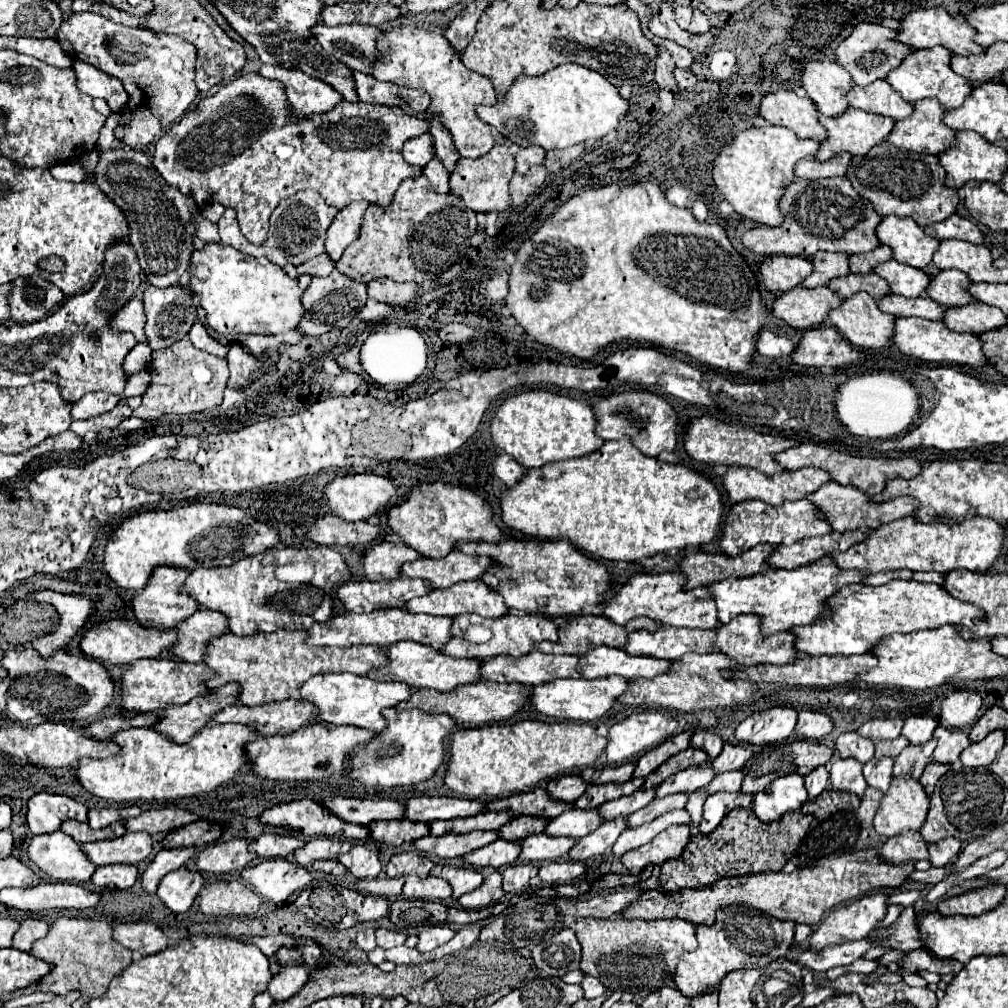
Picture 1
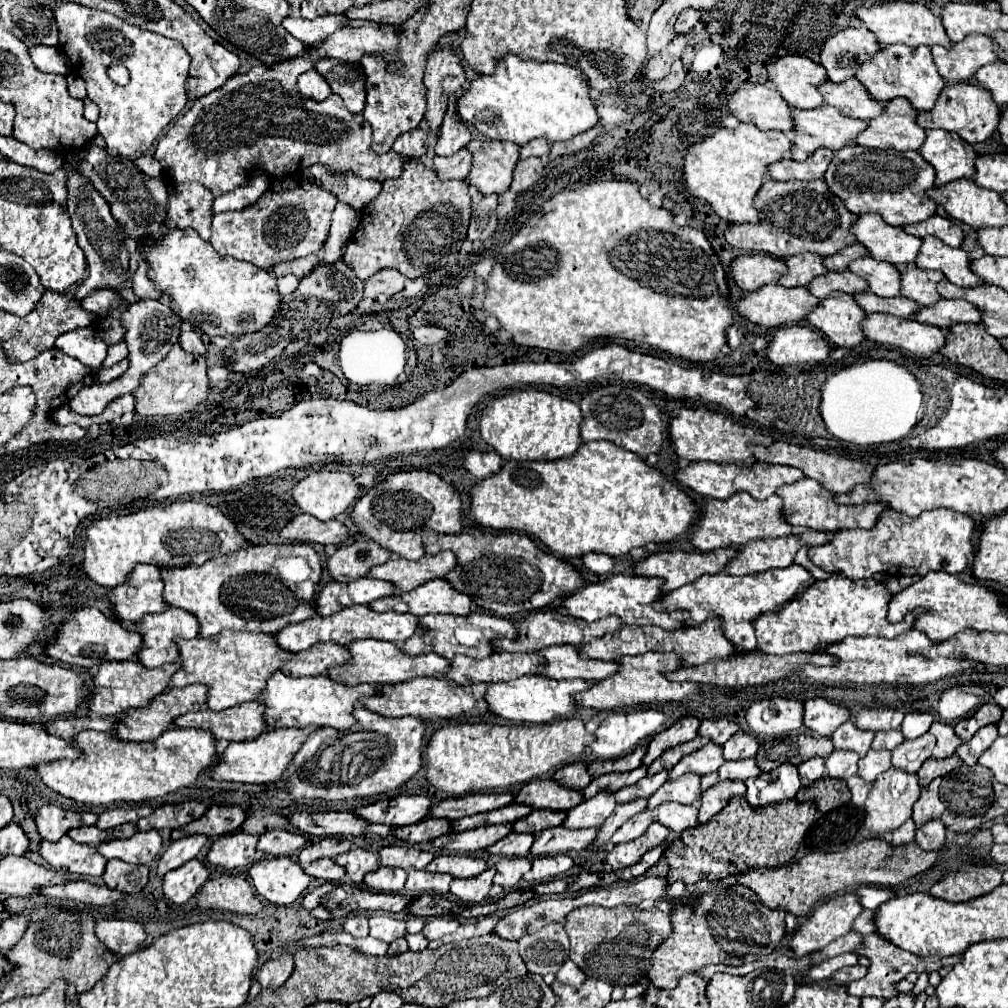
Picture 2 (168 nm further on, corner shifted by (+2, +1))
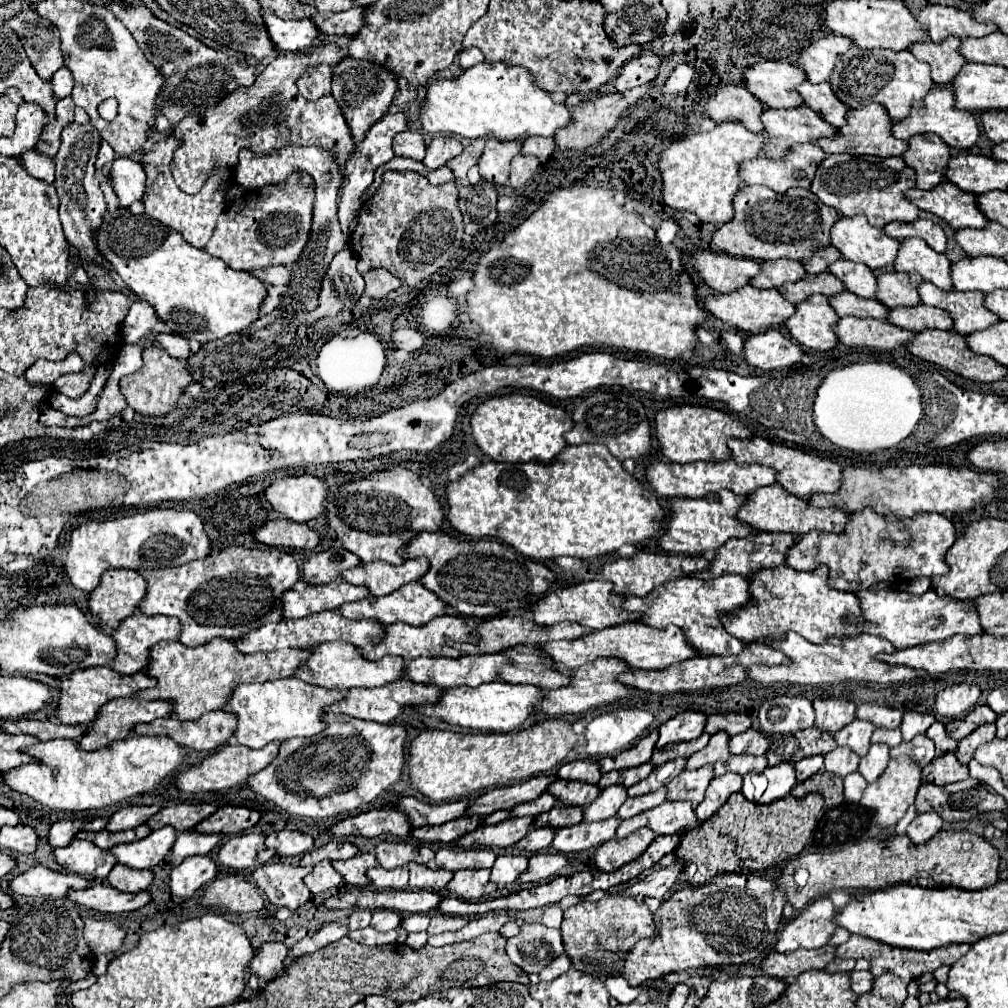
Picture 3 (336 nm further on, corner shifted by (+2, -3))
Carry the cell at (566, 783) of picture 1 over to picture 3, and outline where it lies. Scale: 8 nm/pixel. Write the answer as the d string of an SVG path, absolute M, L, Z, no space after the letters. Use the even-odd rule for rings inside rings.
M574 760L574 762L560 766L560 770L558 770L558 778L580 780L580 782L588 782L588 784L598 784L600 776L602 776L602 772L600 772L600 764L596 760Z

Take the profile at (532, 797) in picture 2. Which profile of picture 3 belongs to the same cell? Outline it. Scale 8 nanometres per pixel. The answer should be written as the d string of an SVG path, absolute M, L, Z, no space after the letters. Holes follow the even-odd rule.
M556 780L550 784L548 788L550 794L554 794L558 798L558 802L566 804L566 806L588 806L592 804L602 788L598 788L596 784L584 784L584 782L566 782L566 780Z

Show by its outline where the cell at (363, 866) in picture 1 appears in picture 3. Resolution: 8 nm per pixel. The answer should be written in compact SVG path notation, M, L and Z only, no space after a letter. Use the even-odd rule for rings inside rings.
M358 854L350 860L336 860L332 862L332 866L342 874L342 878L352 884L352 886L358 886L358 888L368 888L370 886L370 880L366 876L366 870L370 866L376 864L376 858L374 854Z

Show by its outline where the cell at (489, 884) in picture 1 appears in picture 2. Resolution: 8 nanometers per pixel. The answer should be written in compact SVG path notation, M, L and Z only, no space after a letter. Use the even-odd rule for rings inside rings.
M488 868L482 874L478 874L476 878L468 878L468 880L452 880L450 884L450 892L454 898L458 898L462 904L480 904L488 898L488 892L492 888L492 880L494 880L496 870Z

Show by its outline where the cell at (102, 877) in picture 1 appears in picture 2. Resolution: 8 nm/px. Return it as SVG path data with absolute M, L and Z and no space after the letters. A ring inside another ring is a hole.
M108 860L102 880L108 888L120 890L124 894L134 894L146 886L148 866L134 866L122 860Z

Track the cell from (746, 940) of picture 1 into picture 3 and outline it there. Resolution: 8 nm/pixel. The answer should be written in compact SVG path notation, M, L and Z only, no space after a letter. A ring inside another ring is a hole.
M760 872L720 874L712 878L708 884L678 888L654 912L654 922L658 926L654 936L646 940L638 940L636 946L630 948L630 954L626 954L622 976L628 980L630 986L640 986L646 980L652 980L652 978L658 978L670 972L682 972L682 970L694 970L694 968L714 968L714 966L736 966L736 964L752 962L776 944L776 932L782 920L784 904L786 904L786 894L782 896L782 890L776 888L774 878L764 876Z

